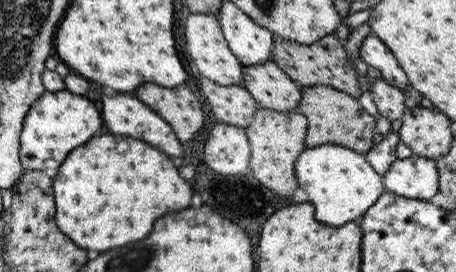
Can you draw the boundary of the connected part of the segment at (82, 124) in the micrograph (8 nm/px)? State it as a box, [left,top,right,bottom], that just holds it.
[18,90,102,172]

